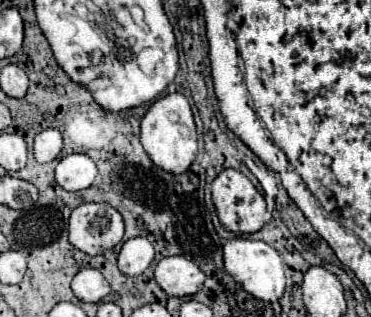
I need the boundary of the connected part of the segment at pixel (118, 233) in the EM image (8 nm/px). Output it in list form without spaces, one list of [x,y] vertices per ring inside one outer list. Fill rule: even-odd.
[[[82,203],[72,211],[68,231],[70,231],[70,243],[76,249],[88,255],[100,255],[106,249],[114,249],[122,241],[124,221],[122,221],[122,215],[108,203]]]

